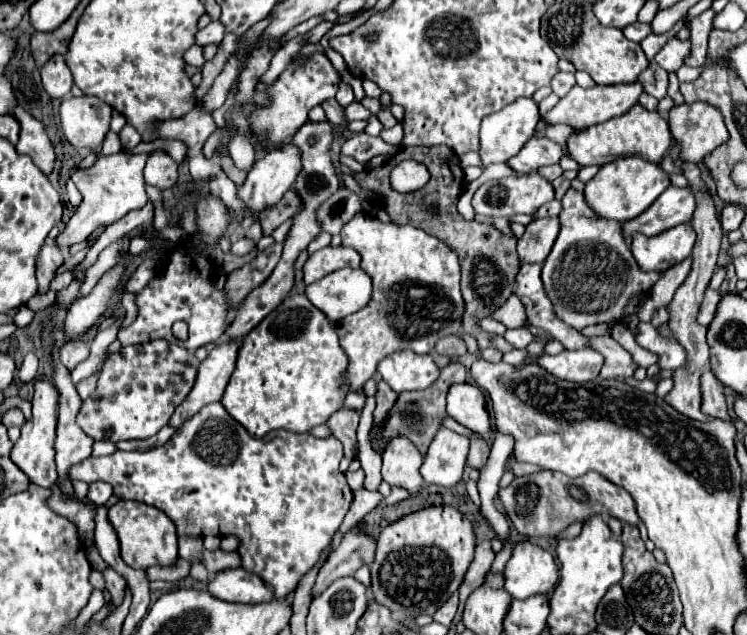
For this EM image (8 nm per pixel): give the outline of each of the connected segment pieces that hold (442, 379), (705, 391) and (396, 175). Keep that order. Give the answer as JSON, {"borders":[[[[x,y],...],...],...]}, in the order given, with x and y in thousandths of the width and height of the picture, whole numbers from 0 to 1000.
{"borders":[[[[606,570],[601,573],[598,580],[590,583],[590,592],[580,602],[580,608],[569,611],[569,614],[553,614],[553,617],[537,617],[537,624],[531,627],[531,636],[529,643],[521,649],[521,661],[515,665],[515,674],[513,674],[513,699],[505,699],[502,693],[499,696],[499,709],[510,709],[526,687],[545,687],[550,696],[556,696],[556,702],[561,706],[564,715],[572,712],[580,687],[585,683],[585,677],[590,674],[590,658],[598,655],[596,649],[596,620],[601,614],[601,608],[606,602],[625,602],[625,580],[614,570]]],[[[941,583],[938,589],[938,620],[941,620],[941,639],[938,639],[941,652],[979,665],[971,633],[971,608],[954,592],[952,583]]],[[[539,252],[523,268],[523,296],[537,306],[556,302],[564,299],[574,287],[574,280],[577,274],[569,258],[556,252]]]]}

